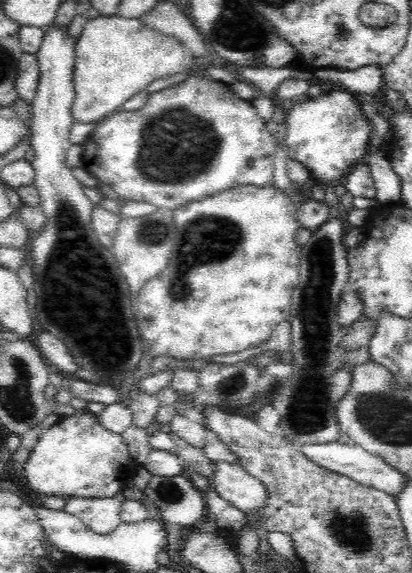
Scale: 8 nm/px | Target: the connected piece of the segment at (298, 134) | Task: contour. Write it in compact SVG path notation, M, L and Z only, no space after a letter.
M348 90L331 91L324 93L314 99L301 97L294 101L294 105L287 111L286 126L284 133L284 144L288 147L287 159L301 162L309 171L310 176L314 176L319 184L324 182L337 182L345 174L349 173L354 165L362 161L367 155L369 147L369 138L371 138L372 124L368 117L368 111Z

